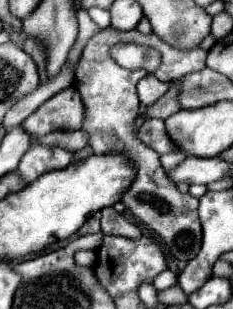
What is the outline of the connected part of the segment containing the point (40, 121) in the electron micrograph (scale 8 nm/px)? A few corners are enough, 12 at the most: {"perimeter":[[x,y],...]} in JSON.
{"perimeter":[[76,87],[56,93],[26,121],[34,137],[82,129],[84,103]]}

